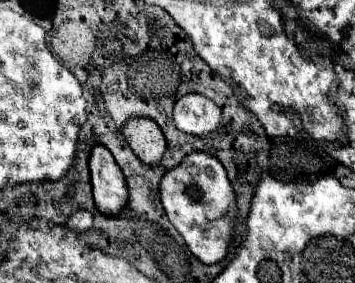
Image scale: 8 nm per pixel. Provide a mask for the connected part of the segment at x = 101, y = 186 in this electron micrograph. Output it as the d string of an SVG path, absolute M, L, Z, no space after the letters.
M94 146L90 154L90 174L96 208L106 216L118 216L128 204L128 186L122 170L104 146Z

